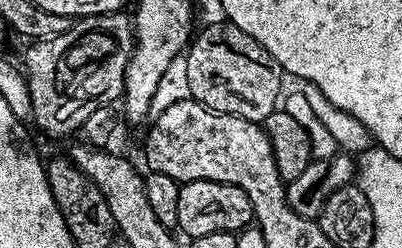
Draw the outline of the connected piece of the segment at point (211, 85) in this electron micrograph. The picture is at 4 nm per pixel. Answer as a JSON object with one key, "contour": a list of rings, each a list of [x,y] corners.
{"contour":[[[226,20],[199,28],[184,56],[188,63],[190,96],[206,108],[259,123],[279,108],[278,92],[282,89],[284,70],[240,27]]]}

